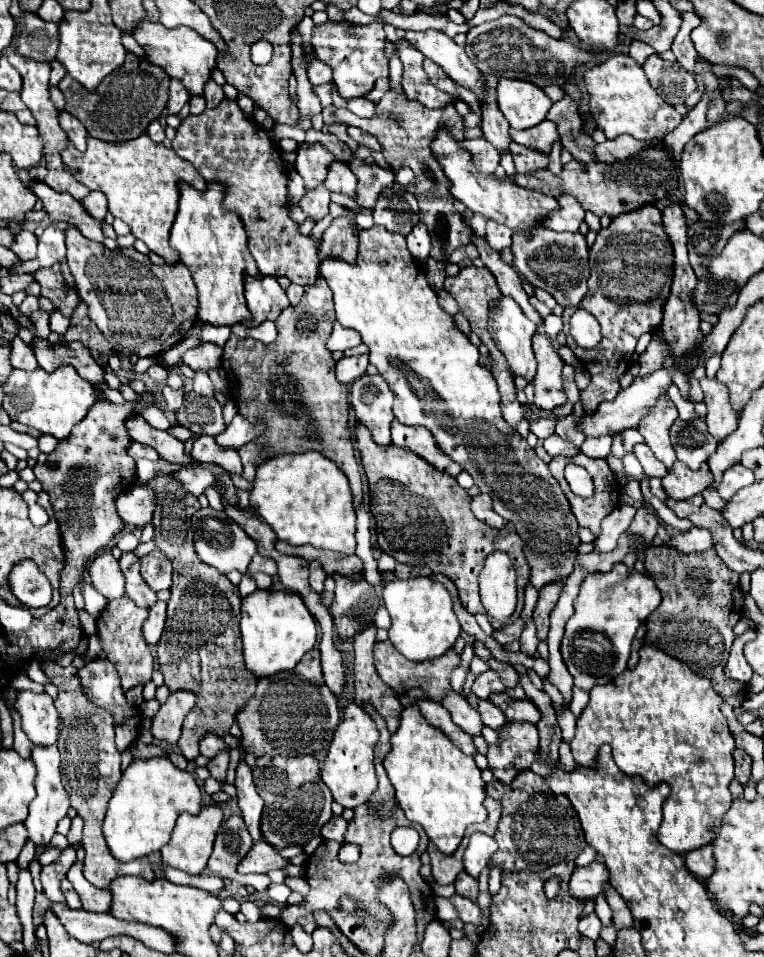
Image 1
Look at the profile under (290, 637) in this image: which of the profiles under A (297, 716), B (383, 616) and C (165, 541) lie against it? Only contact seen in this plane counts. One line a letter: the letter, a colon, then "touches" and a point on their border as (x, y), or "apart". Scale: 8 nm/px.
A: touches (288, 670)
B: apart
C: touches (242, 642)

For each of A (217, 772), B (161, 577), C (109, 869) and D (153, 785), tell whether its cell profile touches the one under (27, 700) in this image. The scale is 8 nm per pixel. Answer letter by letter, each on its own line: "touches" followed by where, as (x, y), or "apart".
A: apart
B: apart
C: touches (58, 717)
D: apart

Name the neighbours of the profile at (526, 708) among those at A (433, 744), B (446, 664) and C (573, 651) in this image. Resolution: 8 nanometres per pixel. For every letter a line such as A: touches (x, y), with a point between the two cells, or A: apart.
A: apart
B: apart
C: apart

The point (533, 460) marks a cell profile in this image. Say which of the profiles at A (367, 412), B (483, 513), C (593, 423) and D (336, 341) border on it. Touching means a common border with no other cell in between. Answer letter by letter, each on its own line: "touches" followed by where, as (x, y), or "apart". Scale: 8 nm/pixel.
A: touches (391, 392)
B: touches (493, 508)
C: apart
D: touches (350, 328)

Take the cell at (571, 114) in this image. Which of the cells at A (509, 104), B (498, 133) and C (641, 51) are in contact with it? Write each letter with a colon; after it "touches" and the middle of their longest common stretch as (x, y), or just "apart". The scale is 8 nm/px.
A: touches (547, 111)
B: apart
C: apart

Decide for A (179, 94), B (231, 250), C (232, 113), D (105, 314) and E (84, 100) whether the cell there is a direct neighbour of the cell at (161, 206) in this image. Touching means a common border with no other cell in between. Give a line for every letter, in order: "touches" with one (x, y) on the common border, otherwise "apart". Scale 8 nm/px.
A: apart
B: touches (177, 211)
C: touches (190, 163)
D: touches (173, 265)
E: touches (116, 142)

